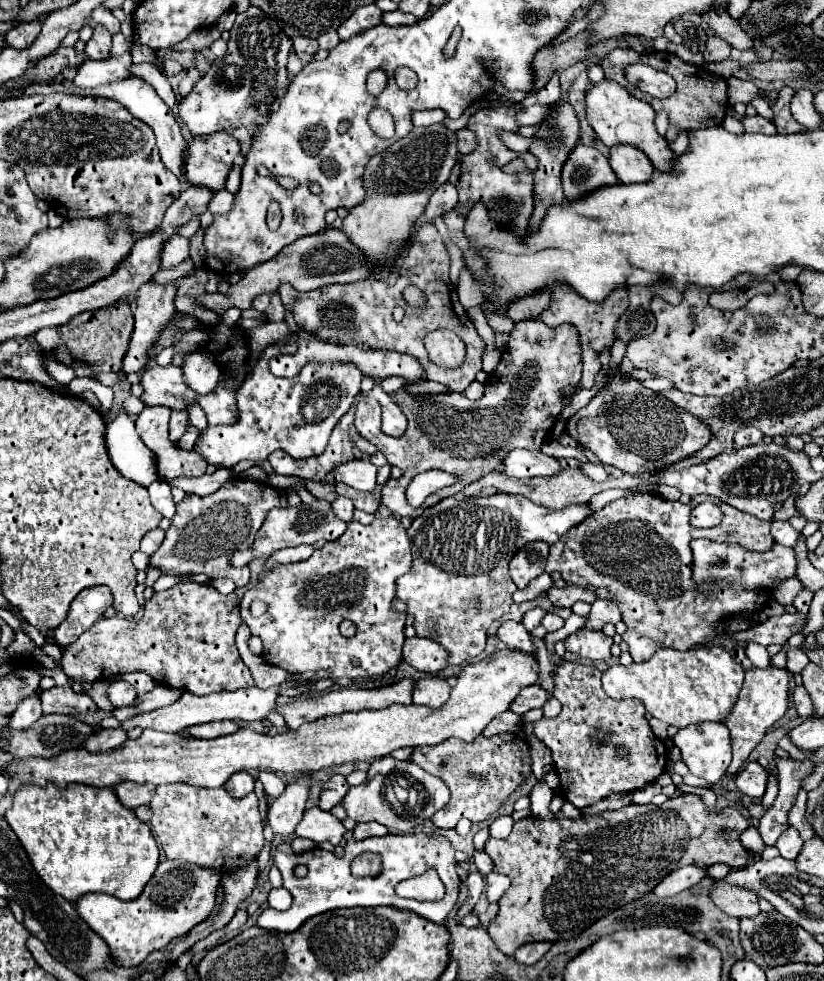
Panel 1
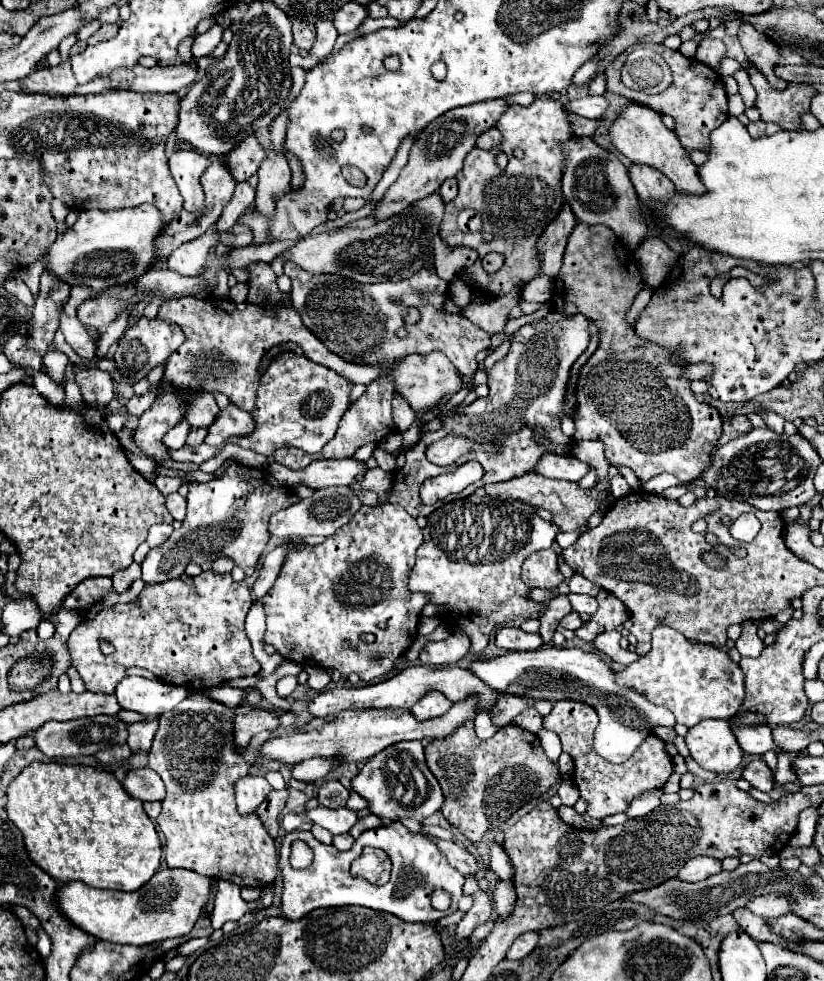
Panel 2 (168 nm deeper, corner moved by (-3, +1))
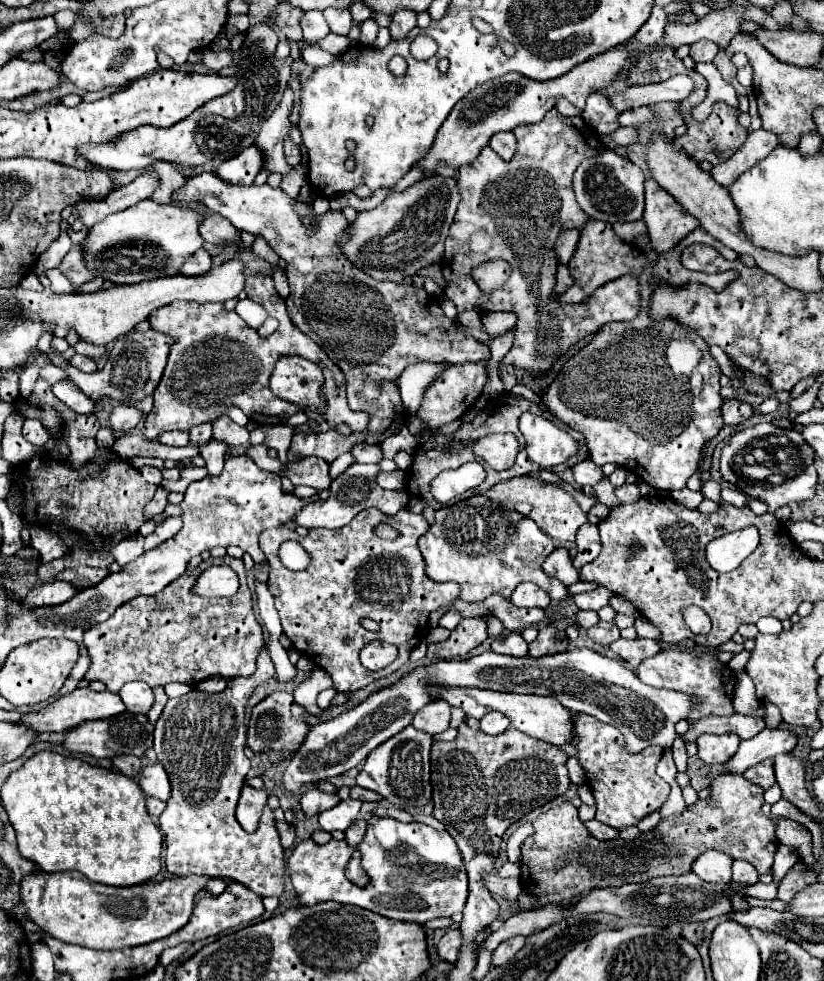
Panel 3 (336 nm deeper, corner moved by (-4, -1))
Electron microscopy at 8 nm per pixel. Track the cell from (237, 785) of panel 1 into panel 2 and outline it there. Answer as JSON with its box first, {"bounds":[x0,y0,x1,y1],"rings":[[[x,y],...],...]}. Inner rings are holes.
{"bounds":[235,776,271,816],"rings":[[[245,776],[235,784],[235,796],[237,796],[237,810],[239,814],[247,816],[257,810],[257,806],[265,800],[265,796],[271,792],[269,782],[263,776]]]}

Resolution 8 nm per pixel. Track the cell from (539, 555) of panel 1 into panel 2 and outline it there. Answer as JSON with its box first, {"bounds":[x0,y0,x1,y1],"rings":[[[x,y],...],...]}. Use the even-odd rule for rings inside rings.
{"bounds":[523,550,565,588],"rings":[[[541,550],[531,554],[523,564],[523,580],[531,588],[557,588],[565,578],[559,570],[555,550]]]}

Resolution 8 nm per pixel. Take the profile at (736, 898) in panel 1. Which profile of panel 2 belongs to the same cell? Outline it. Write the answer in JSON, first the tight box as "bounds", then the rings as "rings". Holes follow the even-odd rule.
{"bounds":[747,894,793,916],"rings":[[[765,894],[765,896],[759,896],[759,898],[753,898],[749,904],[747,904],[747,910],[751,910],[753,914],[757,916],[785,916],[793,910],[791,902],[789,902],[789,896],[785,894]]]}

